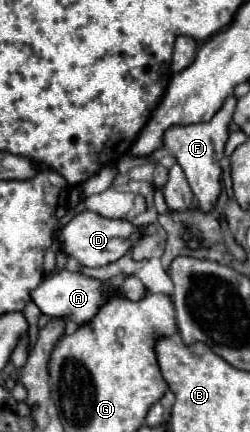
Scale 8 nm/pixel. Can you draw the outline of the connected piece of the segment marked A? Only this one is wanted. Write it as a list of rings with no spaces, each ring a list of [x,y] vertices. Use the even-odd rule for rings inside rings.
[[[61,270],[59,274],[55,274],[51,278],[45,276],[43,282],[39,284],[39,288],[31,292],[31,298],[41,308],[41,312],[47,316],[63,316],[67,322],[73,320],[75,324],[85,324],[95,316],[99,306],[107,300],[107,292],[105,294],[99,292],[101,286],[103,286],[103,282],[99,282],[99,280],[87,278],[87,276],[71,272],[71,270]]]

